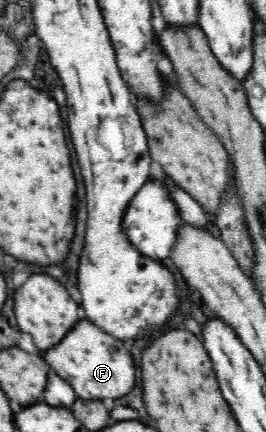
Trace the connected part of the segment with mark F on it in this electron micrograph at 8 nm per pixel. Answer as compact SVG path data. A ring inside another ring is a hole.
M80 321L78 327L44 357L55 373L70 383L82 399L120 399L132 393L136 385L136 365L130 351L122 341L106 335L88 321Z

